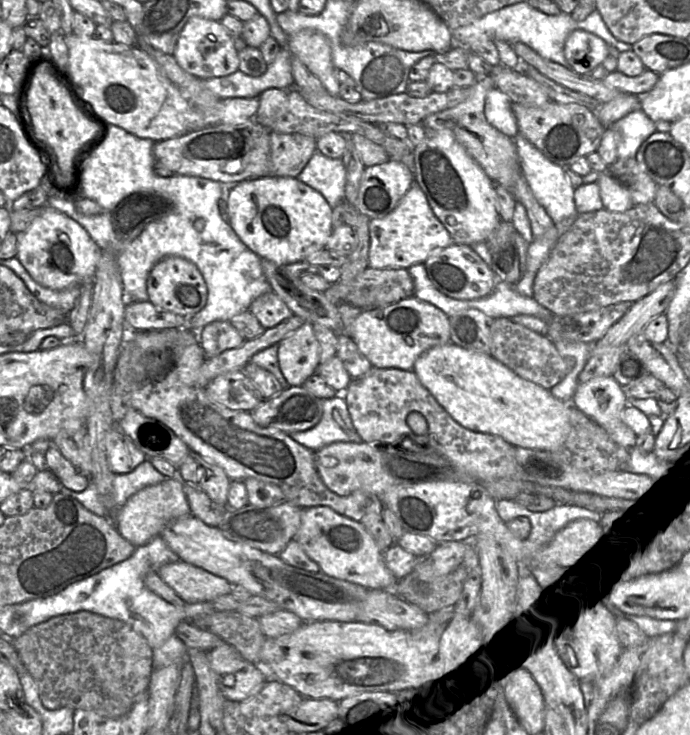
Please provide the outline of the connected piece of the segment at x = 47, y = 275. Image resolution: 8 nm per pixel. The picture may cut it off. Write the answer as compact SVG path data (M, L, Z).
M46 205L25 231L16 234L16 257L41 286L63 290L95 278L102 249L80 223L64 212Z

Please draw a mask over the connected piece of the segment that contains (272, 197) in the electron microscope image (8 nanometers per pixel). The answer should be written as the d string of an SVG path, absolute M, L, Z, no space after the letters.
M262 176L227 187L228 223L242 242L260 258L287 265L304 261L325 248L333 230L333 208L324 196L297 177Z

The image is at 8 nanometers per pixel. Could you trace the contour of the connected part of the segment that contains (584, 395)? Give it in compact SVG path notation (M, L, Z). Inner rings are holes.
M613 376L596 377L578 385L572 405L602 427L616 444L627 450L635 448L637 436L622 418L627 397Z

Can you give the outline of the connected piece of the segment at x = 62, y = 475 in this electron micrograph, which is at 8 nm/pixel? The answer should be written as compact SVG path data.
M51 443L44 454L47 469L59 479L60 483L74 491L83 491L90 484L90 477L80 472L62 453Z

